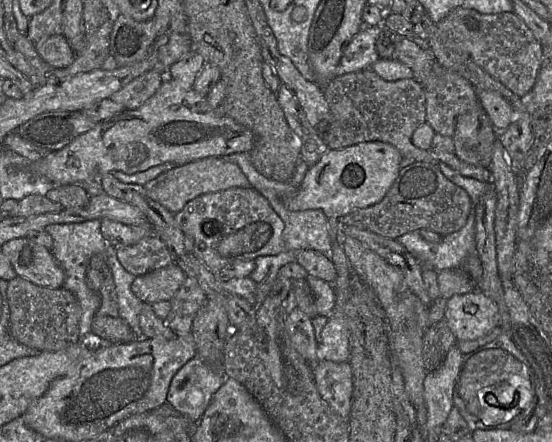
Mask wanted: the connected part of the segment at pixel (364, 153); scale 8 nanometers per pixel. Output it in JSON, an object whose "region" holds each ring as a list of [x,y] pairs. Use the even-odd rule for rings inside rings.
{"region":[[[380,141],[362,142],[341,149],[329,149],[319,161],[310,167],[297,192],[288,200],[286,207],[291,211],[321,210],[330,221],[333,237],[340,240],[339,219],[352,211],[367,208],[380,202],[386,195],[400,170],[402,156],[393,145]]]}

